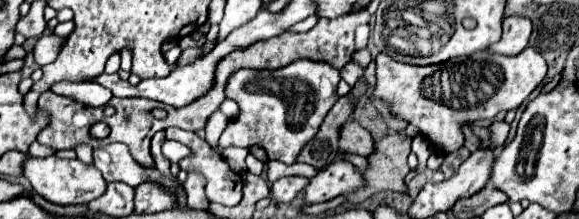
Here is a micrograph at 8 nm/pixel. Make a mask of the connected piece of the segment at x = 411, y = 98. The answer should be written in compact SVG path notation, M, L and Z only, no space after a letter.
M532 47L512 57L476 51L470 57L456 57L426 67L400 63L380 53L376 57L376 77L376 97L388 101L398 117L416 125L442 151L452 153L464 143L462 123L494 119L500 111L518 109L546 77L546 61Z

